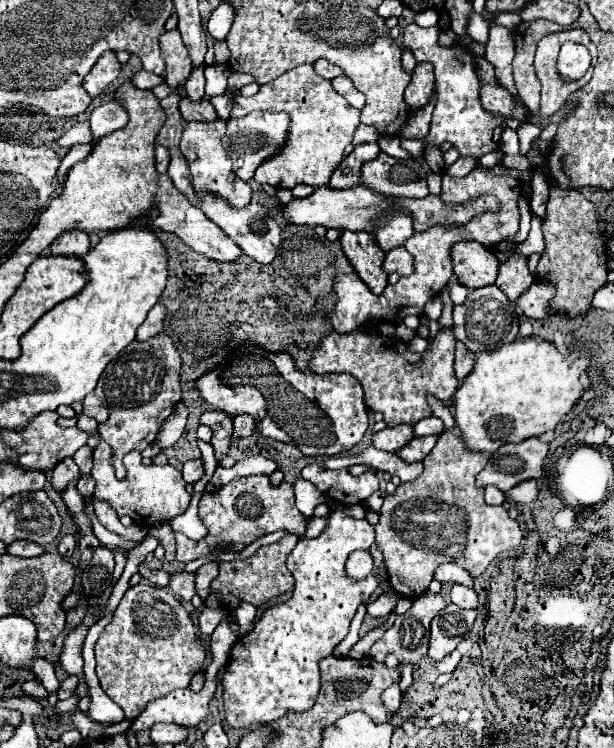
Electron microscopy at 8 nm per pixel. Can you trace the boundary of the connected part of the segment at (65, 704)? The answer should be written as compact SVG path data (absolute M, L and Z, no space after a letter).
M70 696L68 700L58 700L56 702L56 712L74 712L78 708L78 702L80 702L80 696Z

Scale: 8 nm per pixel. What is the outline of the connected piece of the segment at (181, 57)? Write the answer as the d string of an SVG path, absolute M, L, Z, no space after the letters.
M178 30L164 32L160 36L160 50L166 60L166 76L164 76L166 84L172 88L182 86L192 72L192 62L188 58L186 46L182 44L180 32Z

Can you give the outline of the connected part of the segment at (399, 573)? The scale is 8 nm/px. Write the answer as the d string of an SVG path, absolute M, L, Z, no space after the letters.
M444 430L438 436L438 442L432 448L432 452L422 460L424 464L422 474L412 482L400 484L394 494L386 496L380 510L380 520L374 528L376 544L384 554L388 582L394 588L394 592L412 600L416 596L422 596L434 578L434 570L442 562L454 562L468 570L472 576L480 576L498 554L520 546L522 532L518 522L508 516L504 506L488 506L484 502L484 490L476 488L474 484L476 474L480 472L480 468L486 466L488 458L490 454L486 452L464 450L462 440L454 432Z

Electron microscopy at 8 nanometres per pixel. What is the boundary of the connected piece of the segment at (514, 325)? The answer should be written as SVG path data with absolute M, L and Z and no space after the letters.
M484 286L468 292L468 298L464 304L454 306L454 336L456 340L462 340L468 350L472 352L492 352L506 342L512 342L518 332L518 322L506 294L496 286Z

